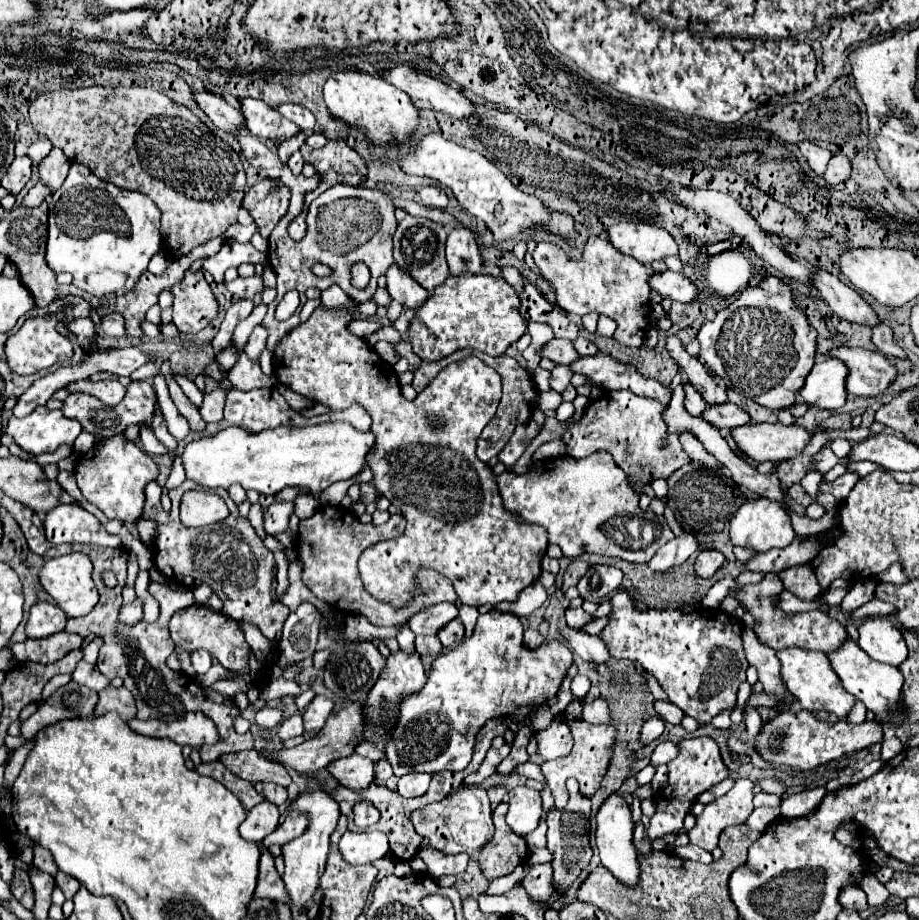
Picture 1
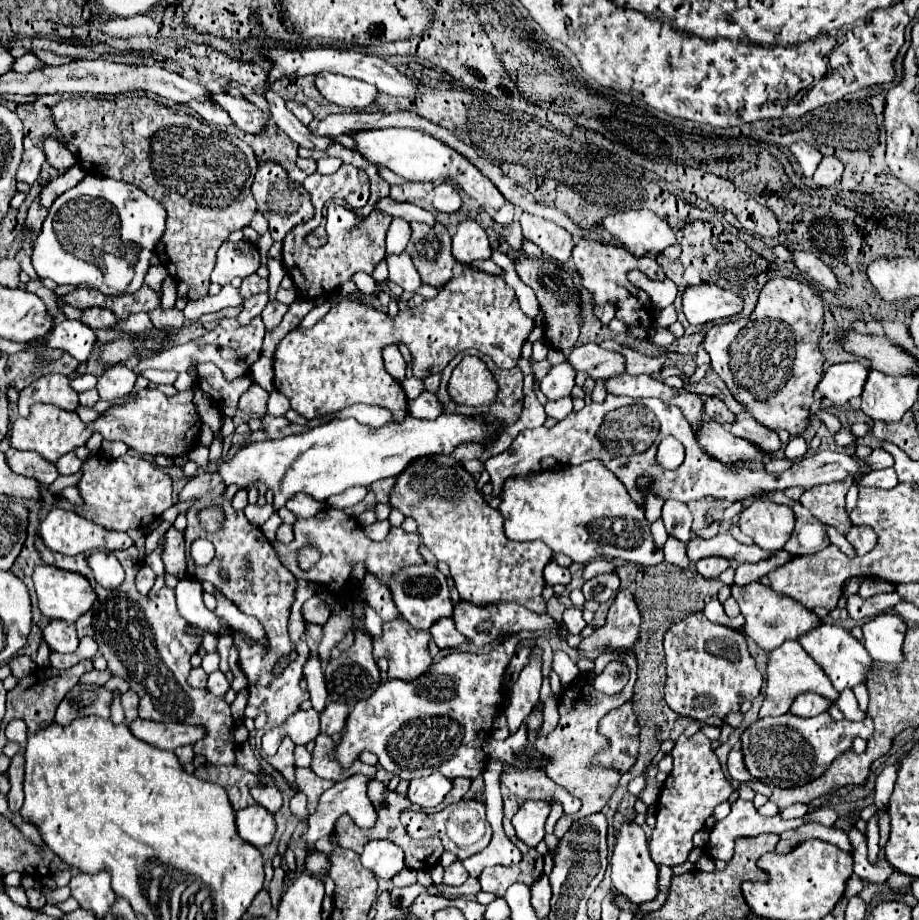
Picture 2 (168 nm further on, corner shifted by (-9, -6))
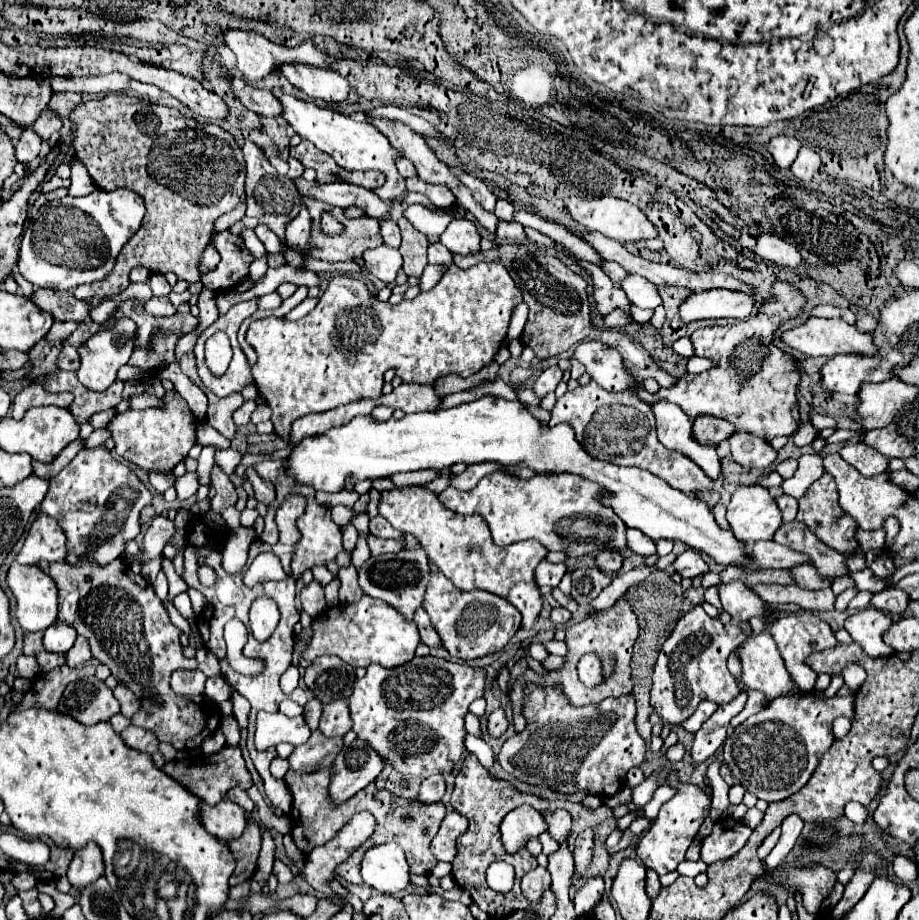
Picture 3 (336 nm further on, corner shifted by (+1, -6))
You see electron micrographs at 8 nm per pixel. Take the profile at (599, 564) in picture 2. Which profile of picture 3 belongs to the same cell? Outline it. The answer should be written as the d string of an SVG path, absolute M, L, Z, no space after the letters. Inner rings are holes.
M602 552L596 556L596 566L602 570L602 572L608 572L608 574L616 574L622 566L622 556L618 552Z

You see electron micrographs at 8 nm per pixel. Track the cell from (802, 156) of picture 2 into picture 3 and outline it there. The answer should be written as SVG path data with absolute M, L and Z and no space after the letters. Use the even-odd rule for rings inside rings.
M776 136L768 144L768 150L774 156L774 162L784 170L790 170L800 148L802 148L802 144L796 138L790 138L790 136Z

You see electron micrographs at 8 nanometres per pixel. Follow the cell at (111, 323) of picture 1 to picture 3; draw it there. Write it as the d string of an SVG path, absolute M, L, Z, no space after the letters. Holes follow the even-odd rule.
M38 288L32 296L40 310L50 312L56 322L84 322L90 316L90 306L84 300L74 298L68 290L46 290Z

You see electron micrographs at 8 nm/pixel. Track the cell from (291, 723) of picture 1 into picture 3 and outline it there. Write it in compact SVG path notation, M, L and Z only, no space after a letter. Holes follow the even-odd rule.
M262 712L256 720L254 746L258 751L264 751L280 742L298 746L298 744L304 744L308 738L310 738L310 728L308 728L304 716L286 718L280 712L276 712L276 714Z

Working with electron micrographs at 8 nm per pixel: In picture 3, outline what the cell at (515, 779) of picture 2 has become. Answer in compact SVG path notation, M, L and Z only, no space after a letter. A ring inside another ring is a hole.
M564 808L554 810L554 812L544 812L544 820L546 820L546 824L550 826L550 828L548 828L548 834L550 834L556 842L560 842L562 836L564 836L566 832L570 832L572 816L570 816L570 812L564 810Z

